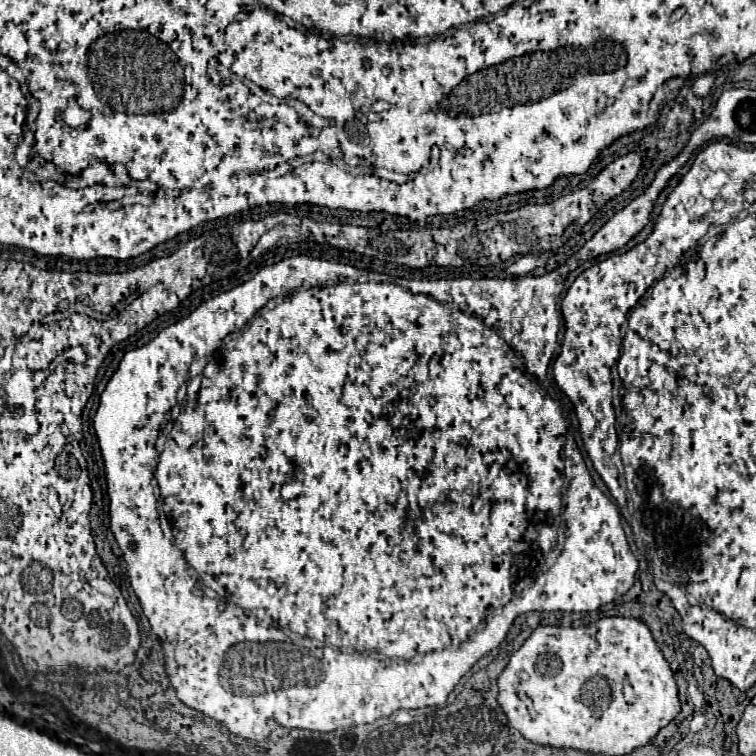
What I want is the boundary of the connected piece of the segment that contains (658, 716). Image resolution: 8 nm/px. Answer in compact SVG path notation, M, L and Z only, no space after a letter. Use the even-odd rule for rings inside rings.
M604 617L582 627L540 625L510 657L508 667L498 677L498 687L502 711L528 741L606 755L626 755L646 745L680 711L674 675L650 629L642 621L626 617Z

